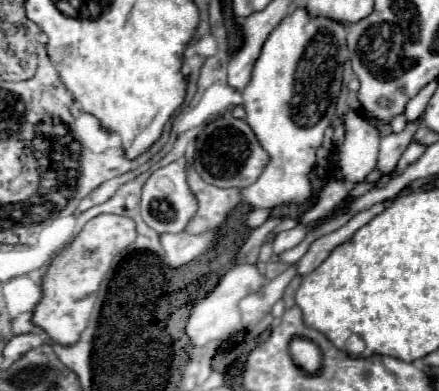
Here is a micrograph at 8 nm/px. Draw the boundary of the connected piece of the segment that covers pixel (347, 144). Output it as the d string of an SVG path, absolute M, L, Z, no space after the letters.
M359 110L345 116L345 140L335 150L335 168L341 178L359 184L375 170L379 152L379 132Z

